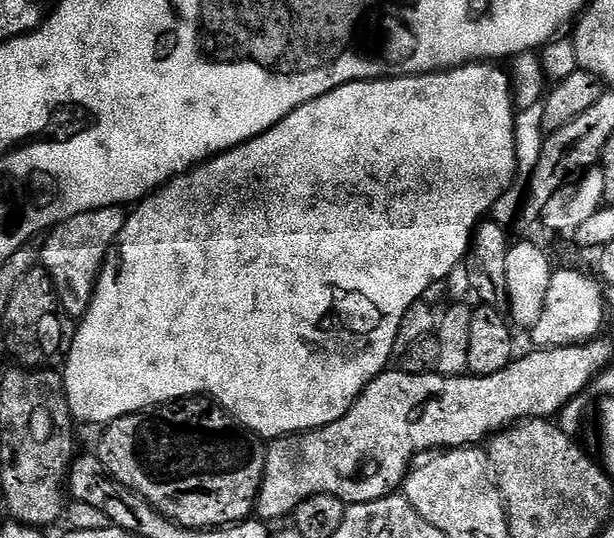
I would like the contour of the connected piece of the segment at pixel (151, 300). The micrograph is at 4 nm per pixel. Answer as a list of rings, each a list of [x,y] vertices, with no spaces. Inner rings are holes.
[[[471,62],[460,68],[448,68],[445,72],[429,72],[423,76],[389,76],[386,80],[357,80],[351,84],[340,86],[288,114],[276,126],[272,126],[264,134],[252,138],[248,142],[238,144],[221,152],[193,168],[181,176],[174,177],[167,184],[162,185],[156,192],[151,192],[127,215],[126,224],[120,230],[118,242],[106,258],[106,264],[98,276],[98,285],[94,291],[94,298],[90,309],[81,317],[74,333],[74,341],[70,352],[64,361],[64,379],[66,382],[66,397],[70,407],[70,415],[75,421],[86,424],[105,426],[121,416],[131,416],[133,412],[144,412],[151,408],[165,406],[171,402],[187,398],[209,397],[215,404],[225,408],[231,416],[235,416],[245,428],[251,428],[254,433],[263,438],[277,438],[292,436],[296,432],[308,432],[311,428],[322,428],[325,424],[336,422],[354,404],[354,399],[374,381],[381,372],[387,371],[390,355],[395,355],[396,334],[400,330],[400,321],[404,314],[408,314],[408,306],[427,295],[433,284],[438,284],[449,277],[456,265],[463,263],[466,252],[470,248],[470,237],[474,229],[482,223],[486,212],[506,192],[506,187],[516,177],[516,161],[514,158],[514,98],[510,95],[510,79],[501,67],[490,62]]]

